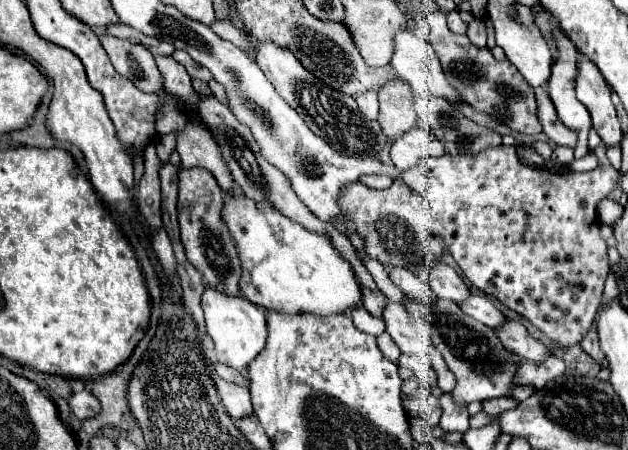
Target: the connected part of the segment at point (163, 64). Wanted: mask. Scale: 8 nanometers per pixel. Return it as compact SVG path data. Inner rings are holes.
M157 57L155 61L157 61L157 67L163 75L167 93L173 93L181 101L197 101L199 99L183 65L179 65L173 57Z

